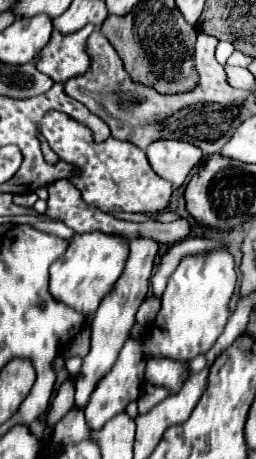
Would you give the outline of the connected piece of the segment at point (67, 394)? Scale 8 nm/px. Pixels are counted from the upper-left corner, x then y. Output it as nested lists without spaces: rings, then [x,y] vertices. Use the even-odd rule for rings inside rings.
[[[75,375],[70,376],[57,391],[56,396],[46,412],[47,425],[54,425],[74,406]]]

